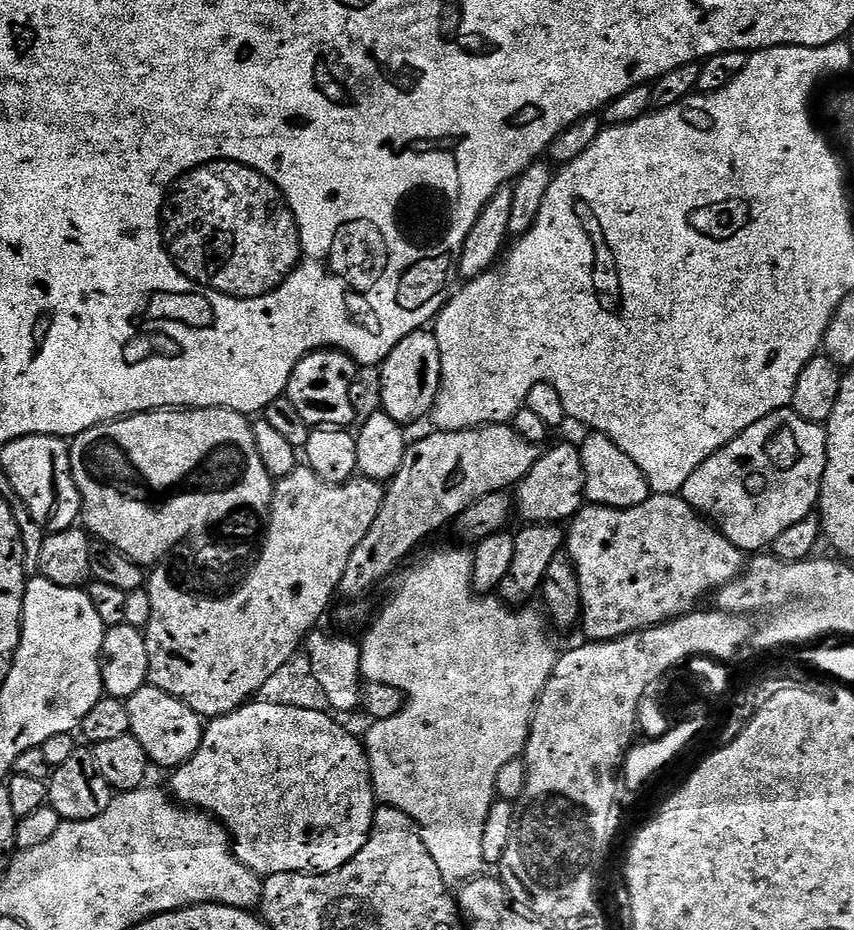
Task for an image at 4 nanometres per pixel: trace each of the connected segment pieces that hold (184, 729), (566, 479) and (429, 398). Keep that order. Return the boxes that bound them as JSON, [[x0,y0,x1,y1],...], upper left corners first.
[[126,686,205,770],[514,444,585,524],[379,330,442,426]]

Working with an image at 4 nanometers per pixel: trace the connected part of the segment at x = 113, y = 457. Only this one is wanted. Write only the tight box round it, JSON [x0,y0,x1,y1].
[68,408,274,566]

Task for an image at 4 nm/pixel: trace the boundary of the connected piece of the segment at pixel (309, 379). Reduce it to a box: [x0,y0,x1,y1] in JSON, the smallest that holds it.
[286,350,358,429]

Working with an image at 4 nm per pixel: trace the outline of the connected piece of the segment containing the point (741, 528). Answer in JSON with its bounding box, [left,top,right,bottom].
[679,407,827,554]

